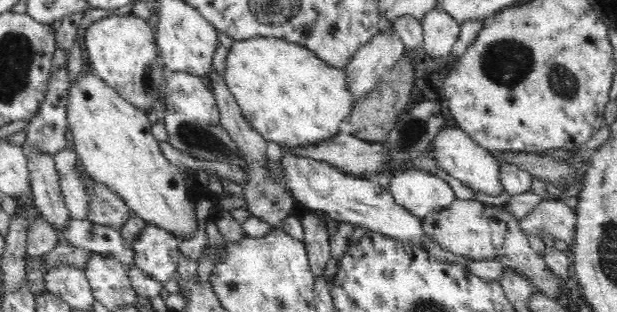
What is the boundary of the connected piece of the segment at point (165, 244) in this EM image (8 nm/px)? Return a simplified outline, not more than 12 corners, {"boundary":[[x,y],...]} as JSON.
{"boundary":[[148,224],[135,265],[157,283],[177,278],[177,239]]}

